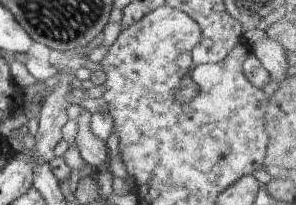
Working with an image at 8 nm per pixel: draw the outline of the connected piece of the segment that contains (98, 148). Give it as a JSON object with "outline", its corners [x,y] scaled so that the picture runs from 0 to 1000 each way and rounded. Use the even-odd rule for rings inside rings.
{"outline":[[[284,532],[260,580],[267,654],[253,693],[267,702],[274,761],[321,824],[372,829],[372,766],[365,717],[341,673],[321,663],[304,624],[311,551]]]}

